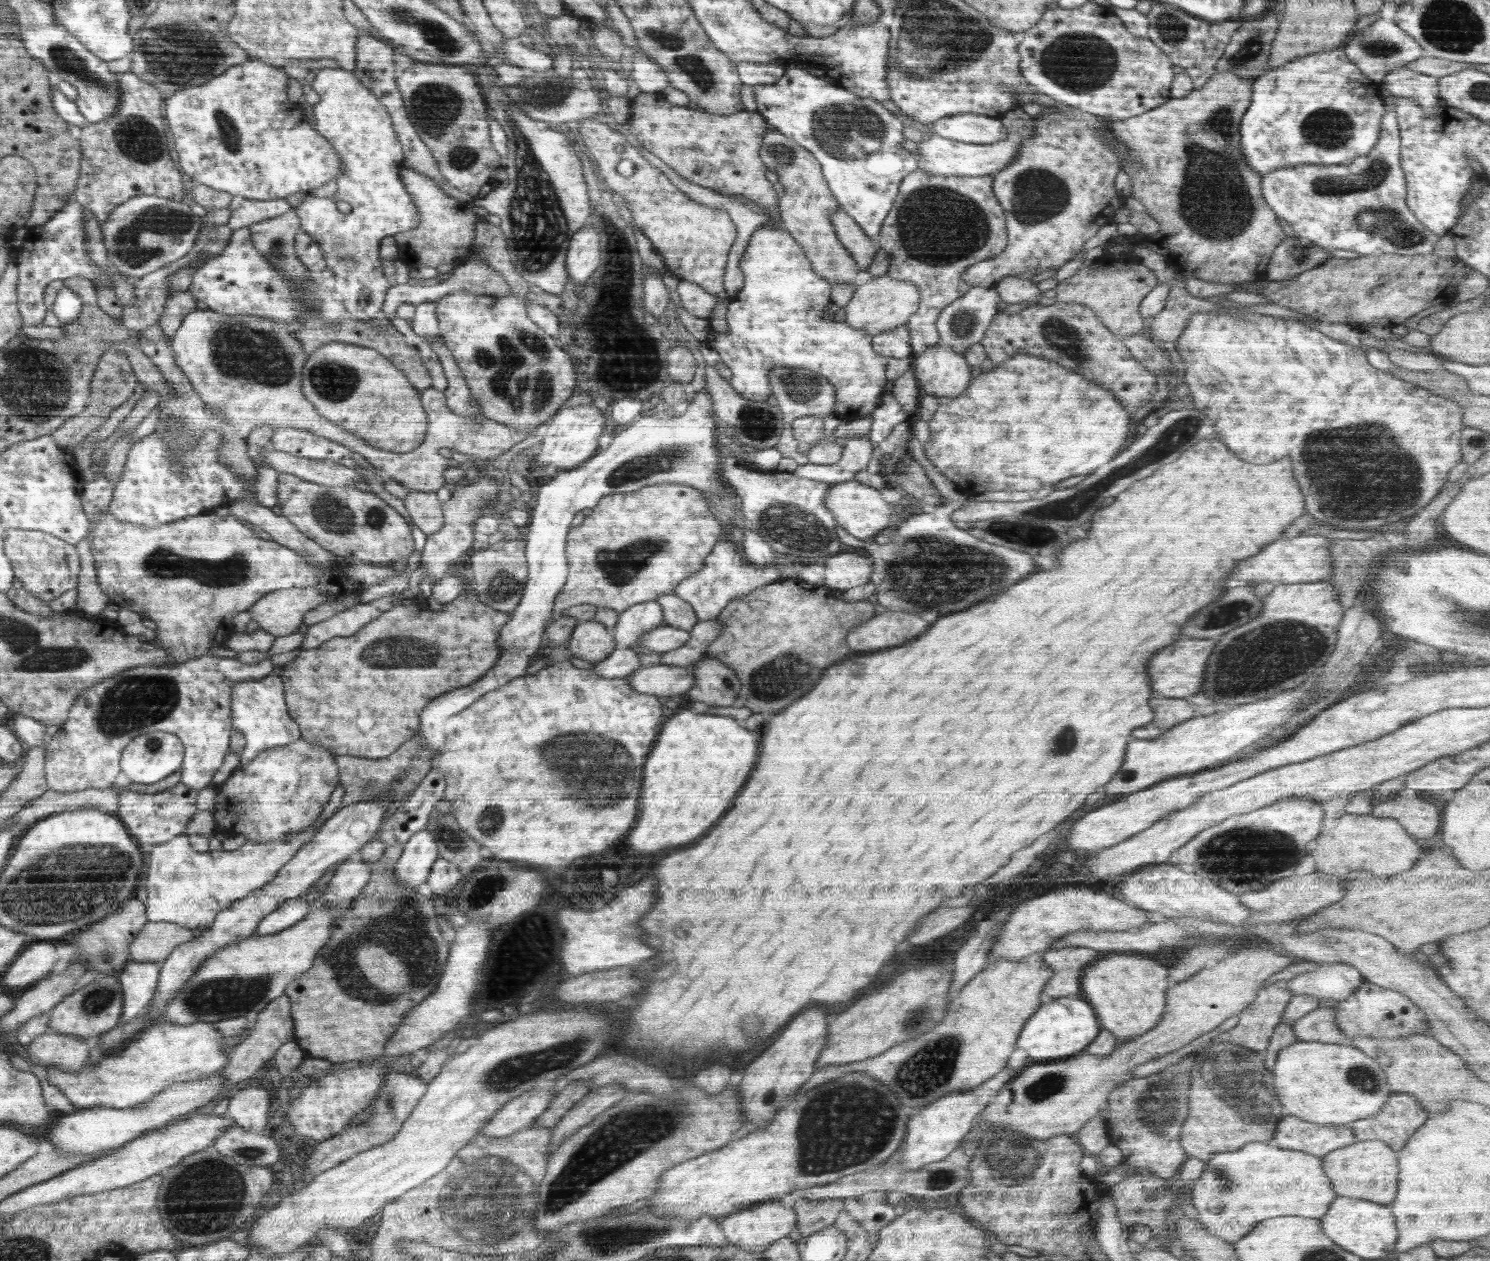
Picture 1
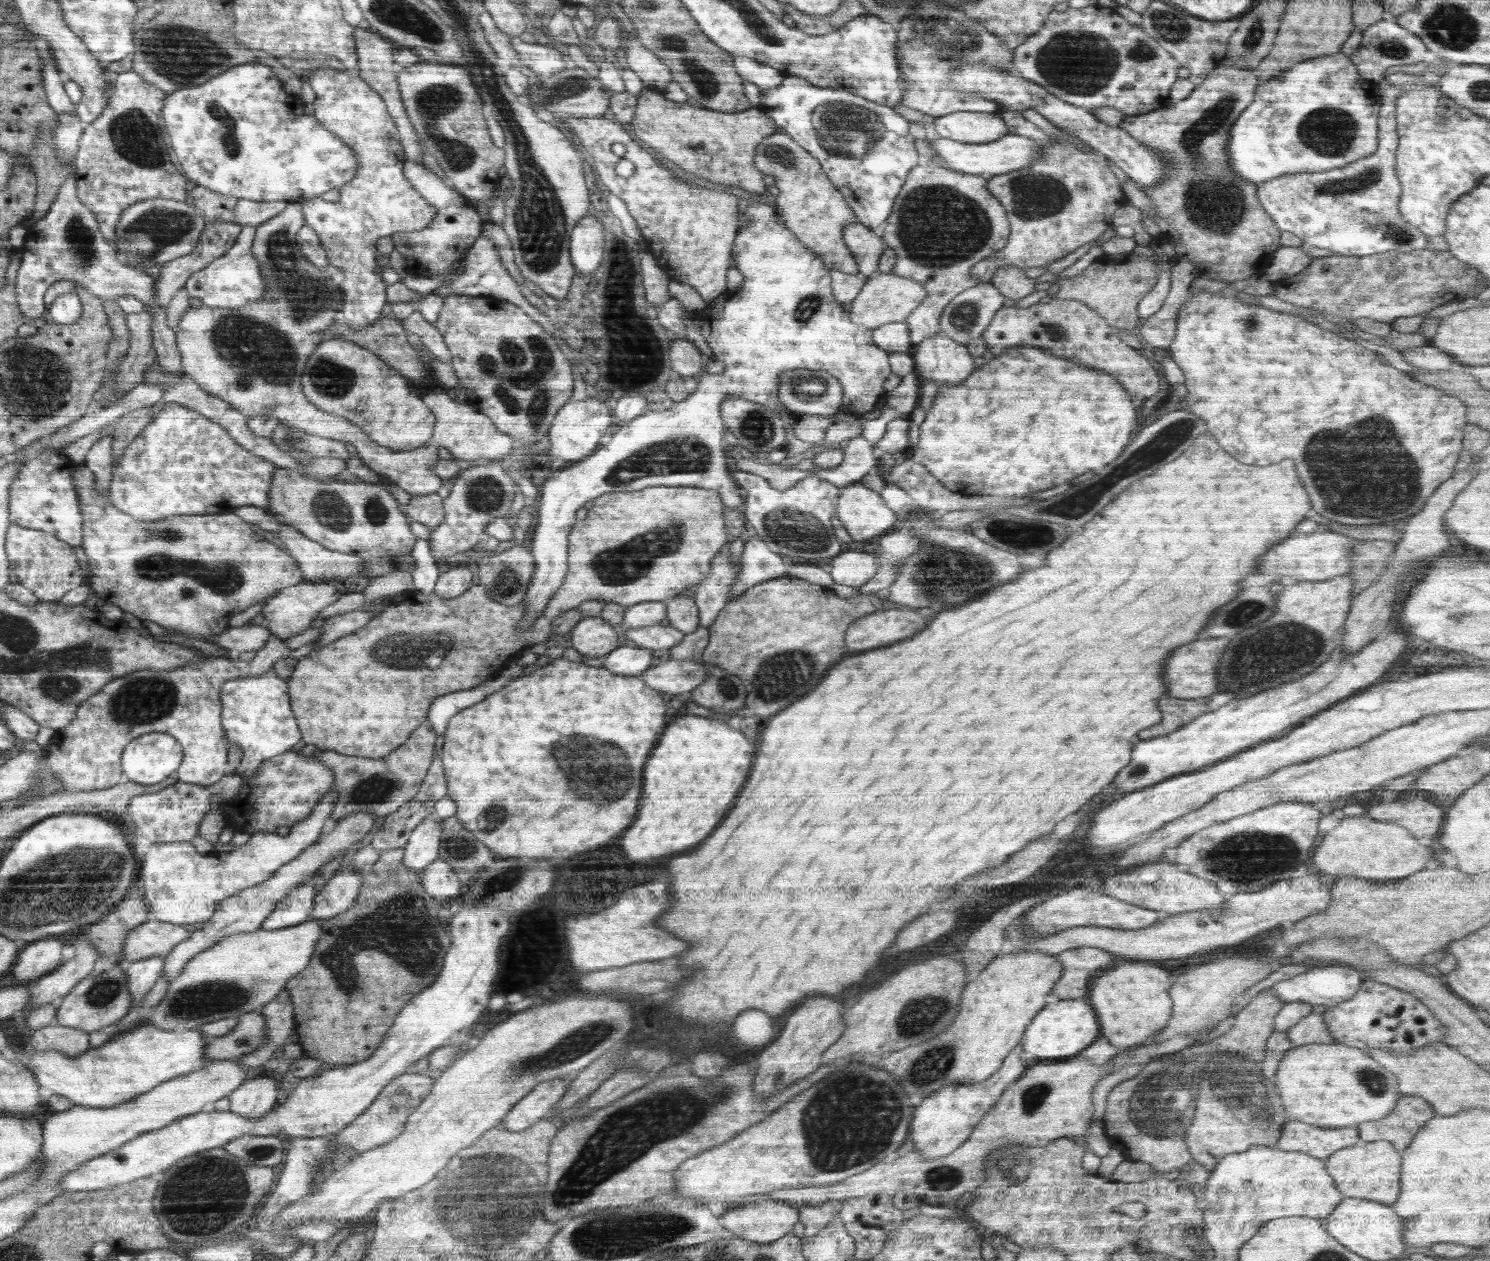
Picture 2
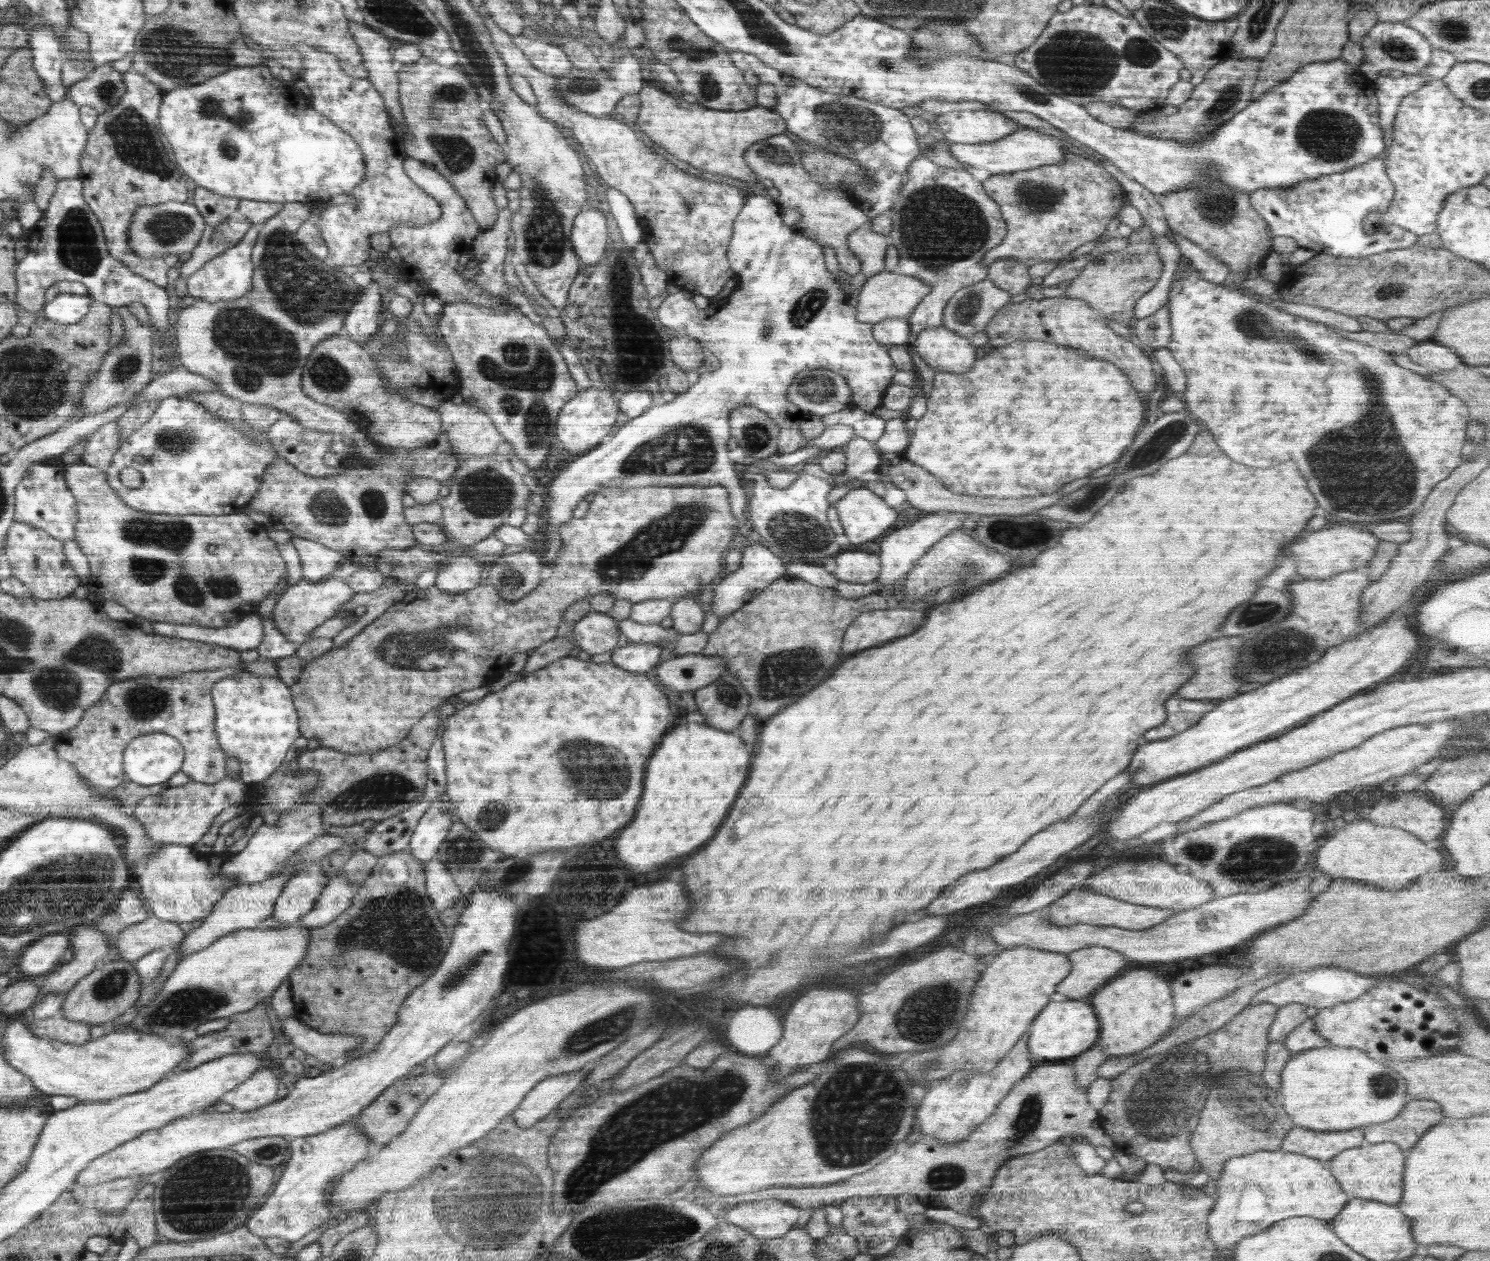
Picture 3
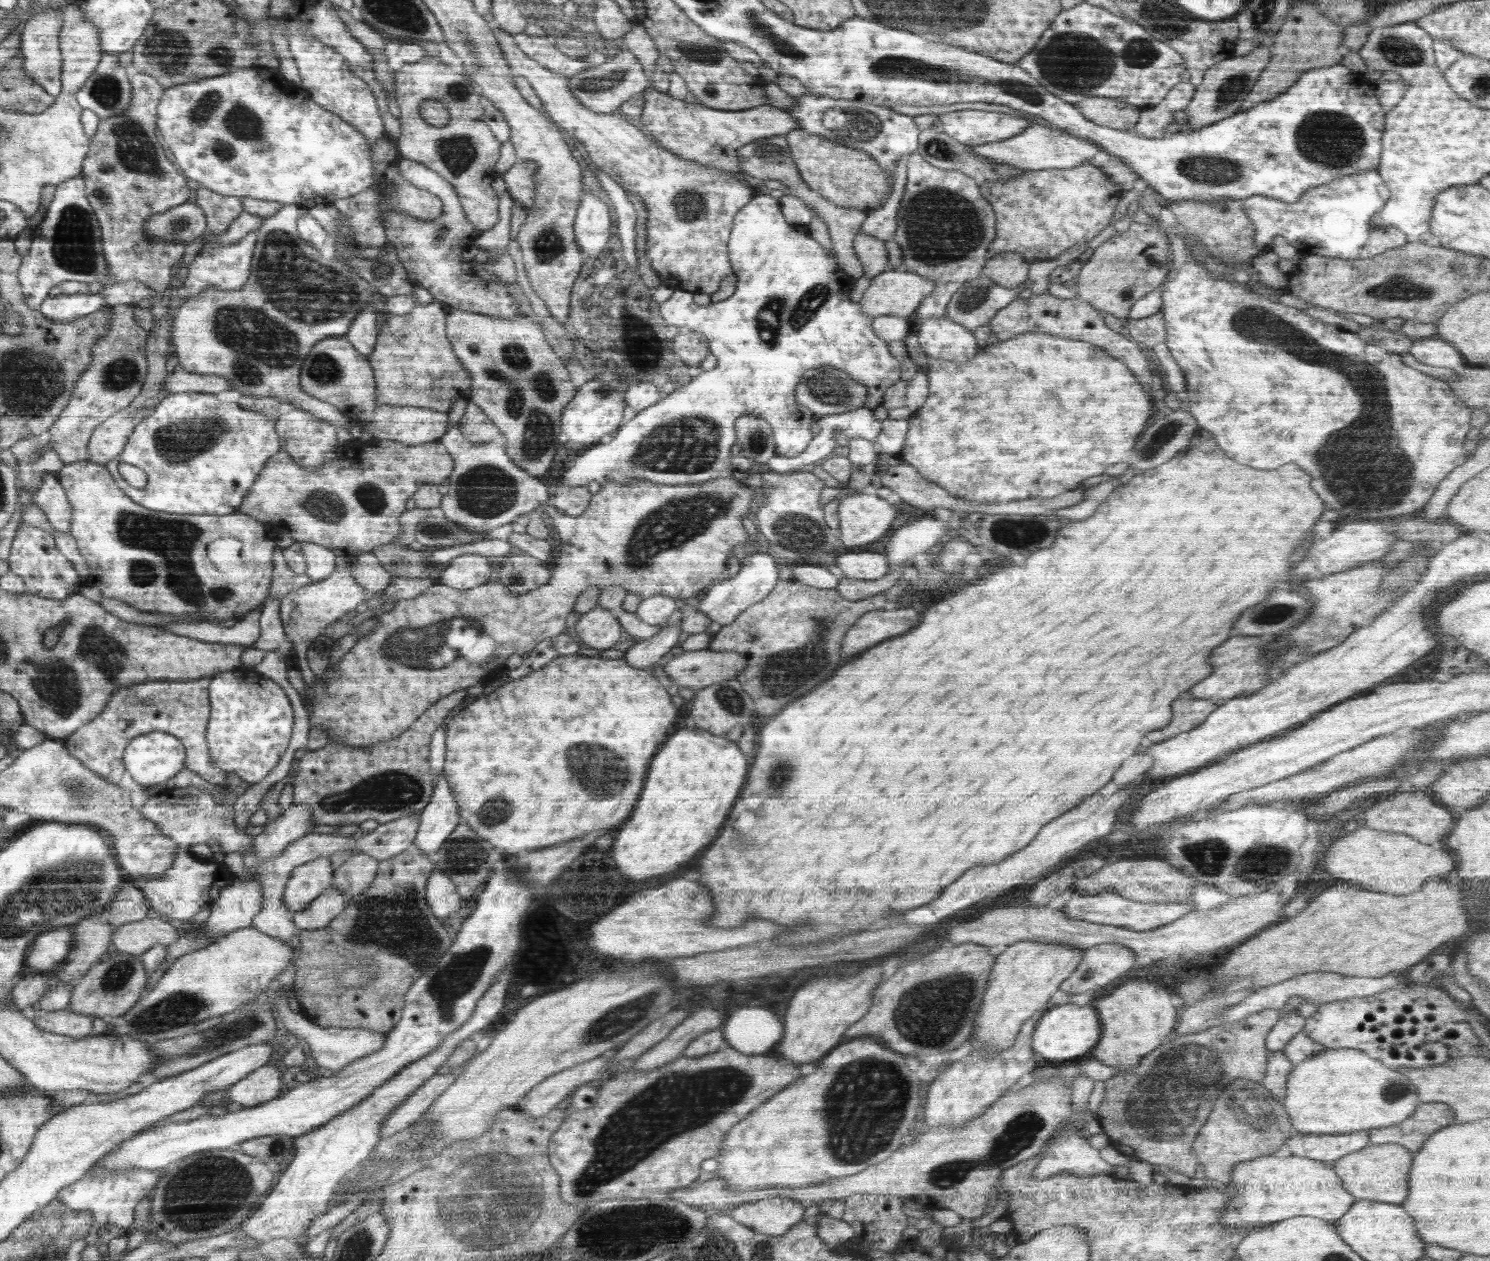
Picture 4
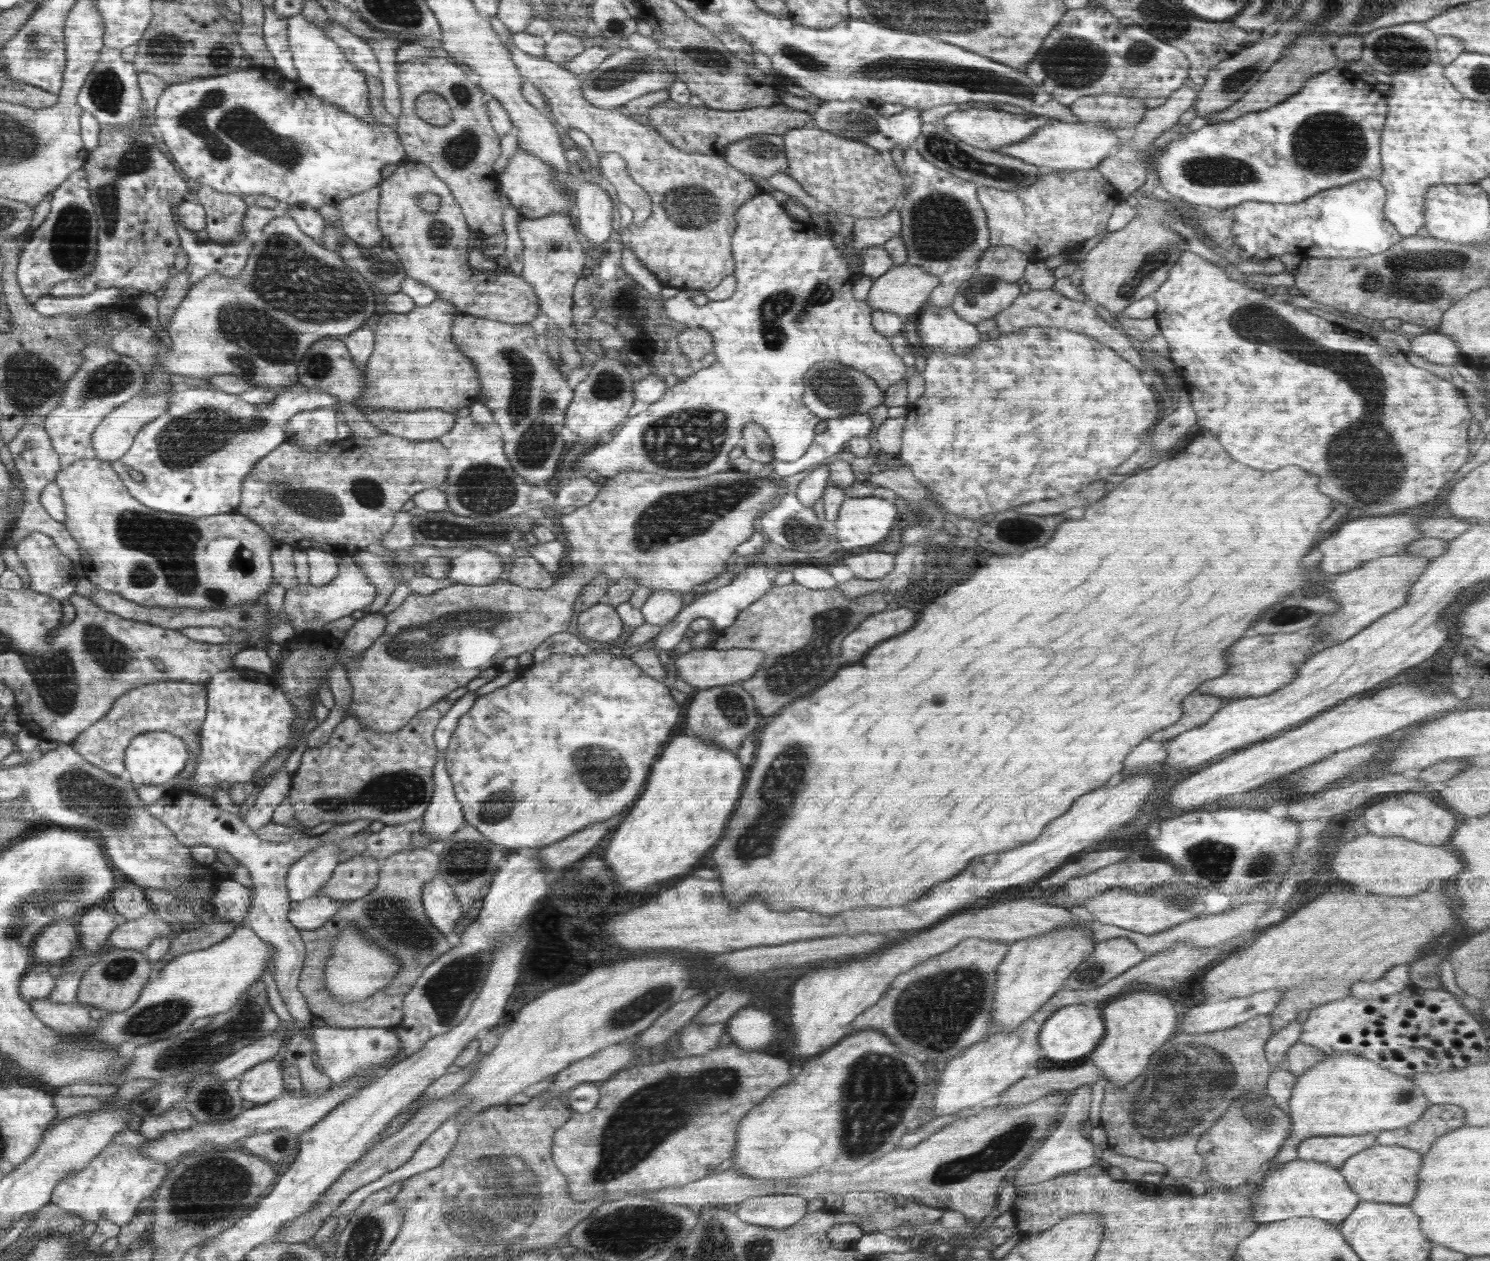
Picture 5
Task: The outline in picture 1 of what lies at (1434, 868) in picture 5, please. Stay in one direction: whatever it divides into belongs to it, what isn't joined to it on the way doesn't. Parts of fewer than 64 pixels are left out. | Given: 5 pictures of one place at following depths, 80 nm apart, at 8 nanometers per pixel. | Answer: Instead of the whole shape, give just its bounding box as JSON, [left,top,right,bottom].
[1309,813,1420,878]

